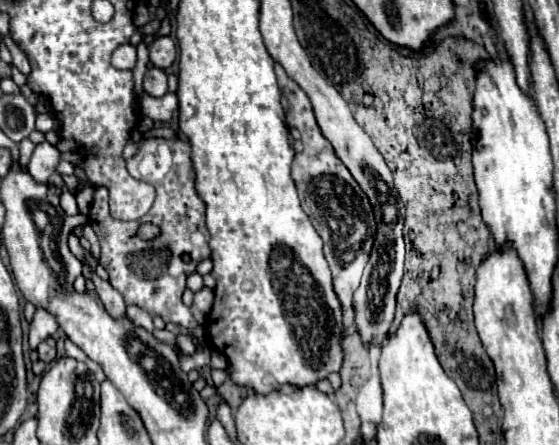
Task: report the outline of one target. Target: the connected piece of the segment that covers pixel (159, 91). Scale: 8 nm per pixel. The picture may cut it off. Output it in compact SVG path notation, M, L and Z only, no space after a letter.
M150 68L144 74L144 92L150 96L164 96L168 92L168 78L166 72L160 68Z

